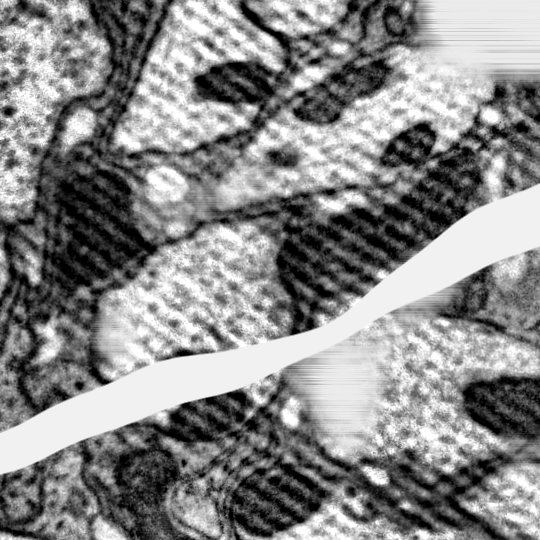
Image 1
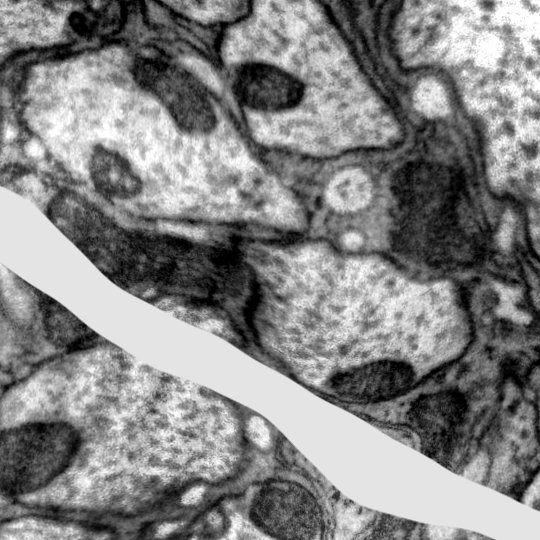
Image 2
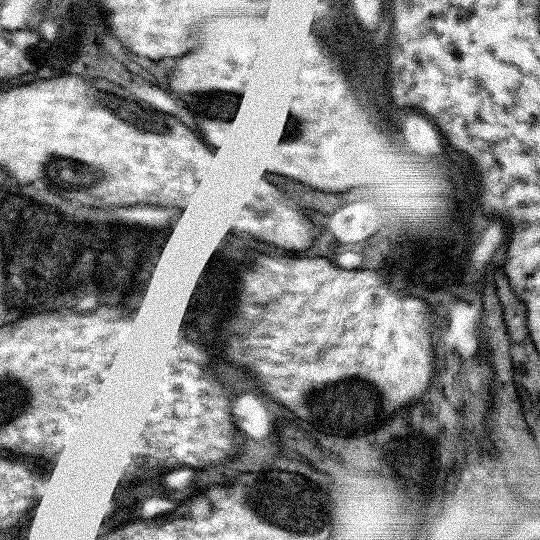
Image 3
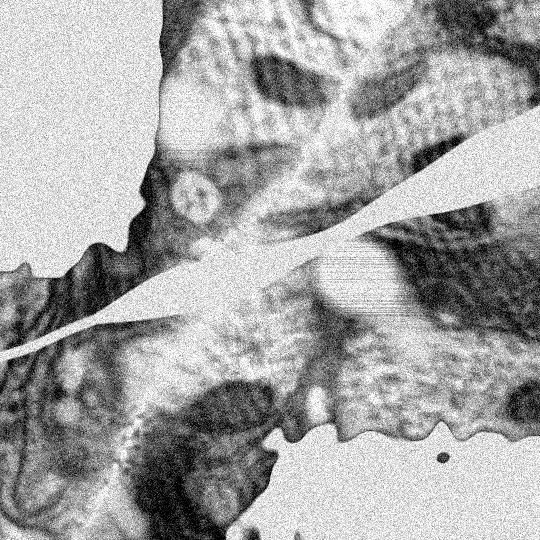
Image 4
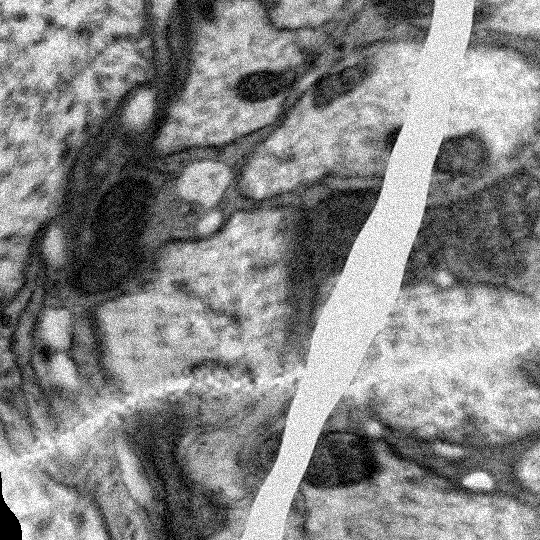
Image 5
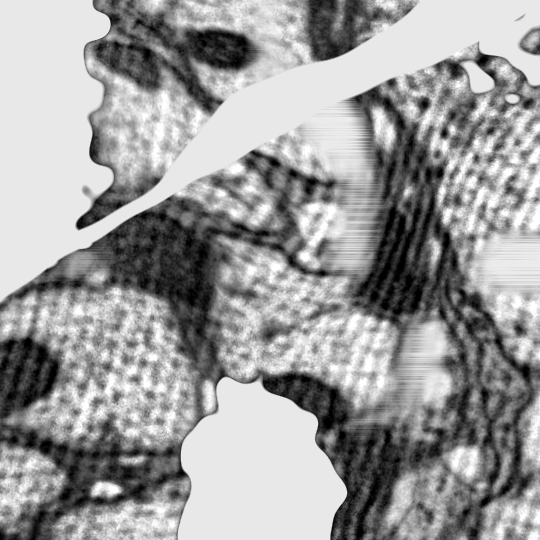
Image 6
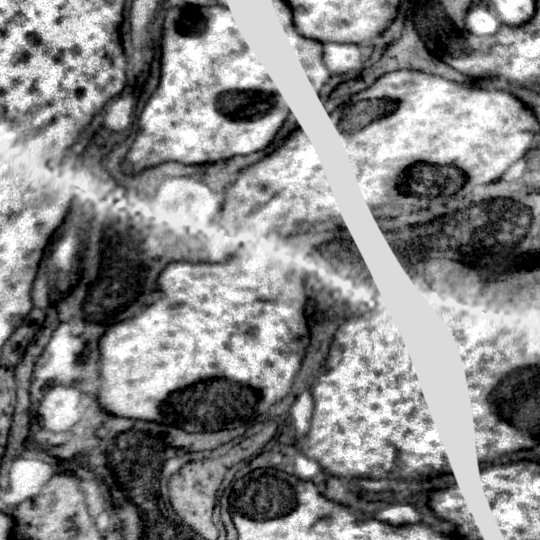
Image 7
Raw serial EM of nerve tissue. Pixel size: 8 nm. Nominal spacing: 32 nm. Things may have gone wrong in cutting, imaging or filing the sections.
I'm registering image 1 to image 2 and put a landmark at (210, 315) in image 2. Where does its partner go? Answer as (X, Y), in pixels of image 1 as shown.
(327, 309)

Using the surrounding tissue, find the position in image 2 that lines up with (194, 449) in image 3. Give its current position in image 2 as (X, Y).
(210, 464)

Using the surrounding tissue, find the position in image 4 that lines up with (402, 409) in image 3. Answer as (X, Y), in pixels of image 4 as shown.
(176, 416)

